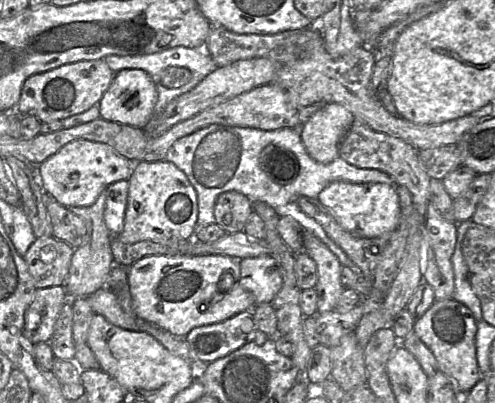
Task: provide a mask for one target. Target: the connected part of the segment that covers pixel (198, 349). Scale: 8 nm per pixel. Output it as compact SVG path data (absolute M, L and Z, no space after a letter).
M243 311L223 322L193 328L185 339L197 359L209 364L252 342L256 330L253 312Z

